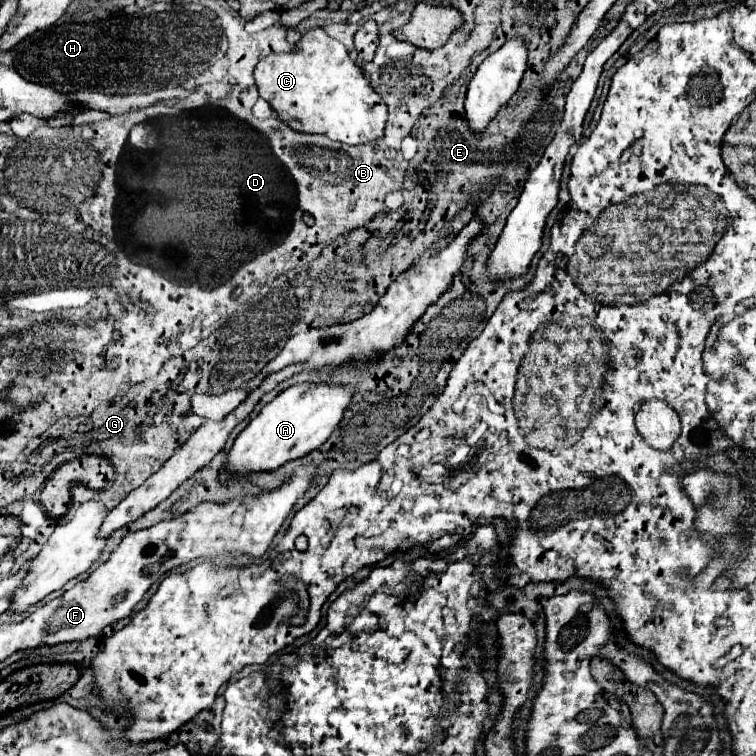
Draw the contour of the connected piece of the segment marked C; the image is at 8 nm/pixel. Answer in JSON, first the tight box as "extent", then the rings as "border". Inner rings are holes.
{"extent":[254,28,388,144],"border":[[[322,28],[306,32],[296,44],[296,52],[262,58],[254,78],[260,96],[296,132],[324,134],[344,144],[366,144],[384,136],[388,108],[382,96],[374,92],[364,72],[350,60],[346,46],[330,38]]]}

